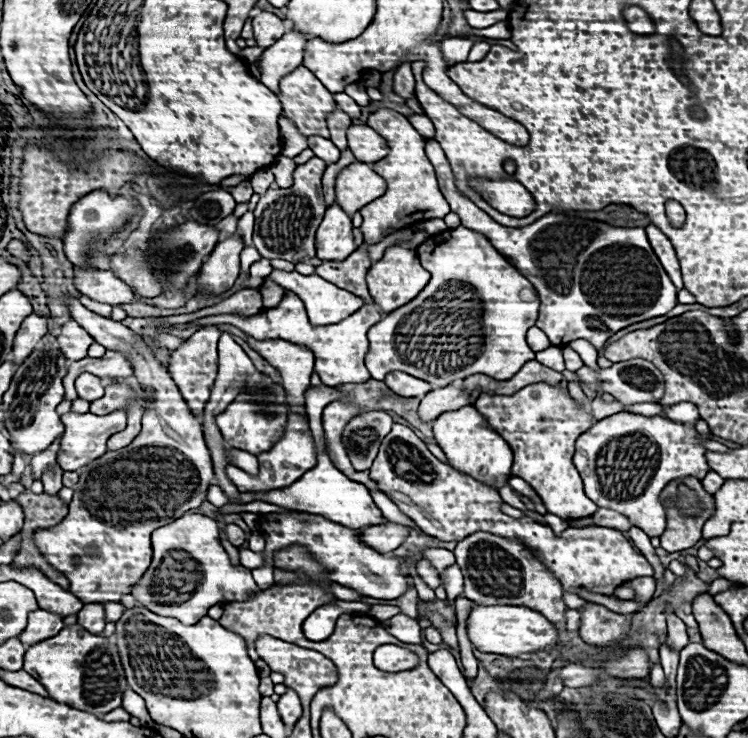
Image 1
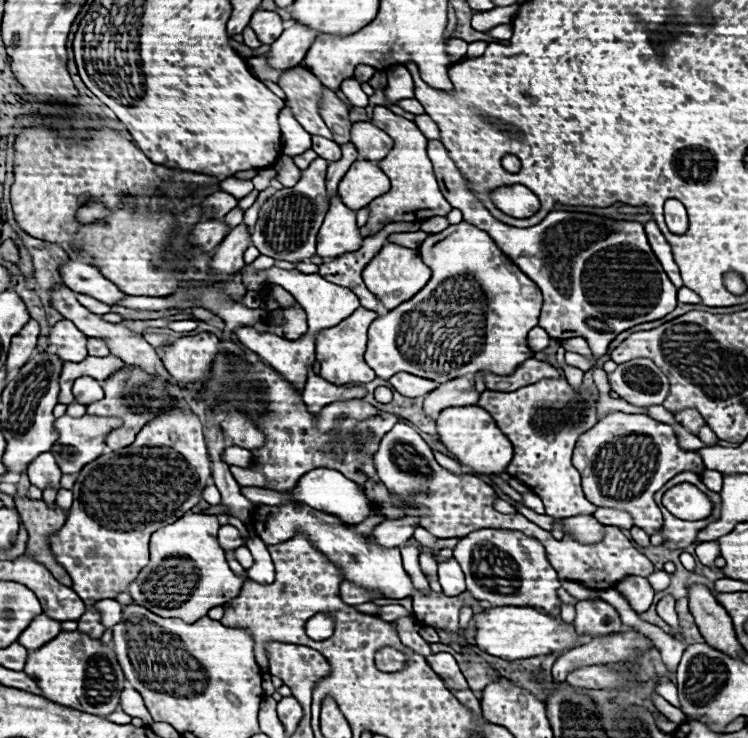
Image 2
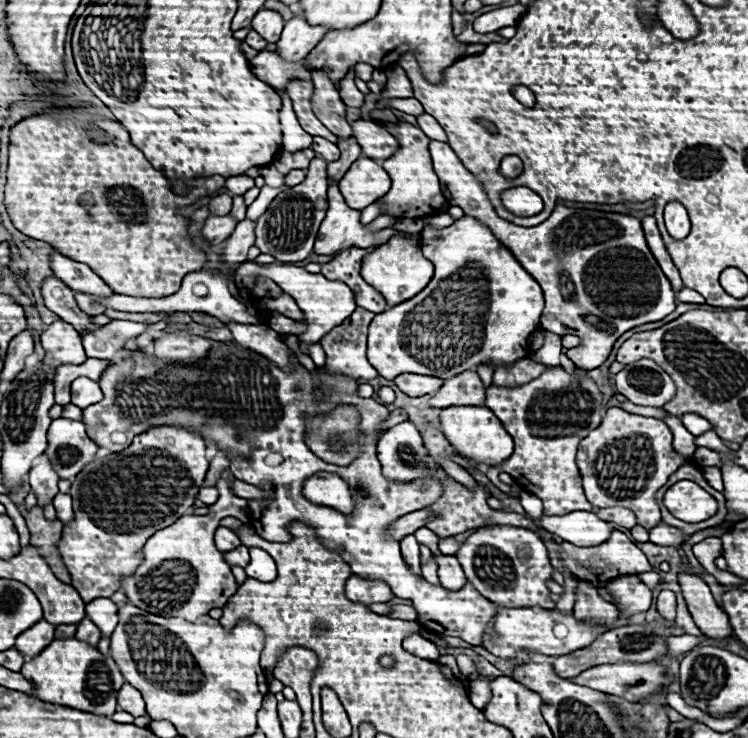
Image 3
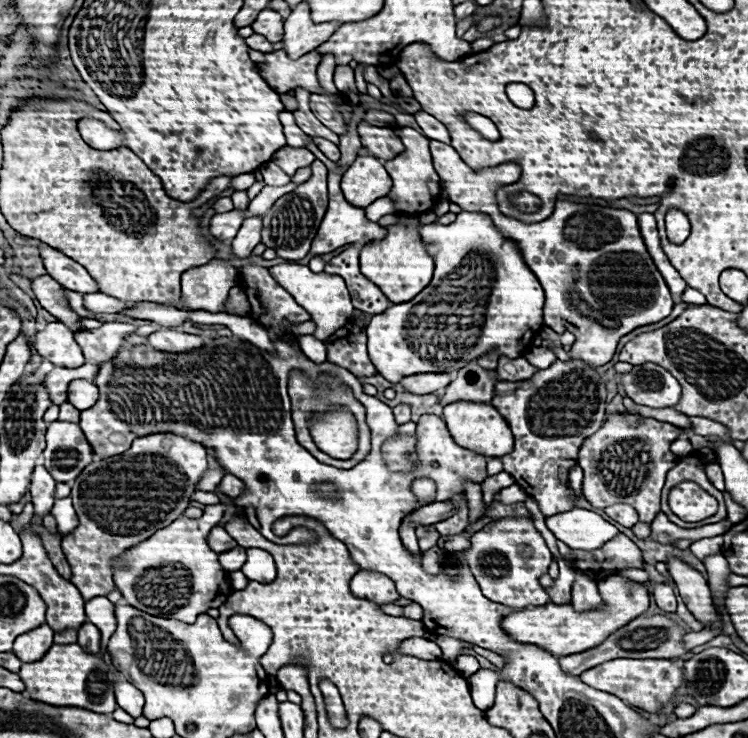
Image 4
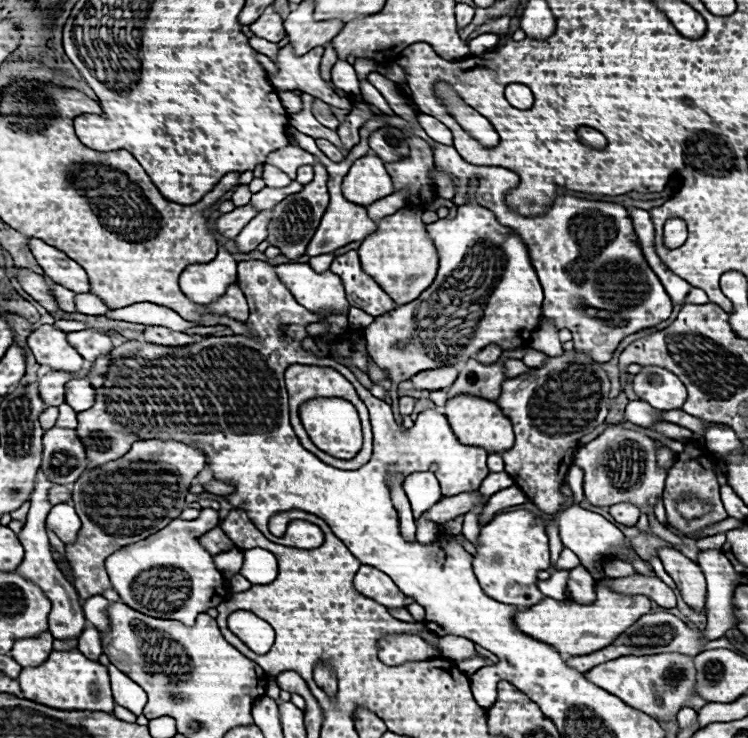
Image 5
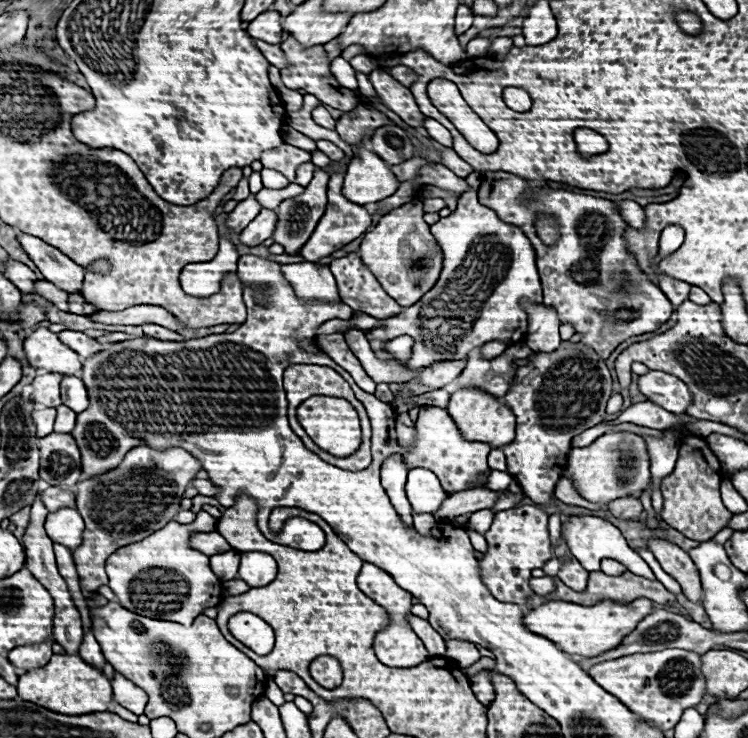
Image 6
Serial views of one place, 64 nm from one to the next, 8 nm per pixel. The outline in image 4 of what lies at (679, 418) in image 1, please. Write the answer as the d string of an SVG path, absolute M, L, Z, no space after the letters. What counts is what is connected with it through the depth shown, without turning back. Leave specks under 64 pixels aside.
M698 416L690 418L690 422L692 422L692 430L694 430L696 434L700 434L700 436L714 436L714 438L718 438L722 444L732 444L732 438L730 438L730 434L728 434L728 428L724 428L722 424L712 422L712 420L708 420L708 418L698 418Z

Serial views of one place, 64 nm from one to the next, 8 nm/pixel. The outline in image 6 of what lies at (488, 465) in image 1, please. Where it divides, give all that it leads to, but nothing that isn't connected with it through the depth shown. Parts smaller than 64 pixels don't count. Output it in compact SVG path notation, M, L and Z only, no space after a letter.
M458 388L450 398L448 412L456 420L460 432L464 432L464 438L468 440L484 440L492 448L500 448L514 440L516 428L514 412L504 404L502 398L496 398L480 388Z

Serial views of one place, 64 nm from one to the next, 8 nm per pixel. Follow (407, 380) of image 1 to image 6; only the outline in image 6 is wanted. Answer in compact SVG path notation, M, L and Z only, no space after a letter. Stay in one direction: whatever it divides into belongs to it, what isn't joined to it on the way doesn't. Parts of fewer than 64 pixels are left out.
M468 358L462 360L442 360L436 364L430 364L428 368L422 370L420 374L420 384L430 386L430 388L442 388L448 382L452 382L454 378L460 376L460 372L466 368Z

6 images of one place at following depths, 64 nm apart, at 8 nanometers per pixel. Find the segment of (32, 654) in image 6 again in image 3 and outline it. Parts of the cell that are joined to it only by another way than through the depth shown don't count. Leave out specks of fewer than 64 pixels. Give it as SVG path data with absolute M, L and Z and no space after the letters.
M40 620L40 624L34 624L32 628L28 628L28 632L22 632L16 638L14 648L24 654L26 660L38 656L52 640L54 640L54 630L52 624L48 624L46 620Z

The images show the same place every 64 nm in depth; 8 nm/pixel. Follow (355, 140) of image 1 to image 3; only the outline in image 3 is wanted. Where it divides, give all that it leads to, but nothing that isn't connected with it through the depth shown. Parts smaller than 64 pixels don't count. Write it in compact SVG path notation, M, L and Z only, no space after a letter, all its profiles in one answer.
M356 120L352 124L352 130L358 144L362 146L362 152L366 156L372 156L374 160L386 160L400 148L398 140L384 126L372 120Z

